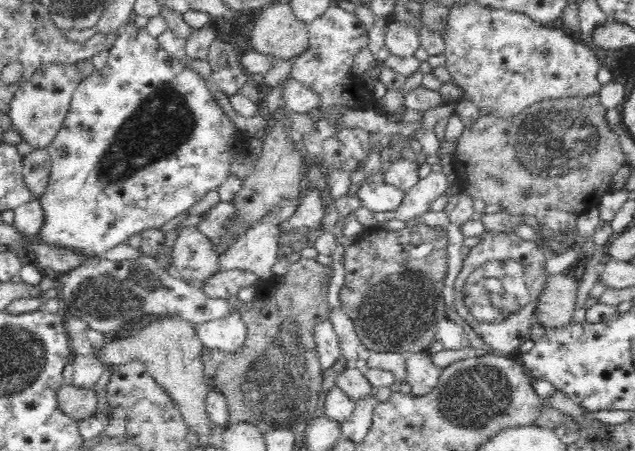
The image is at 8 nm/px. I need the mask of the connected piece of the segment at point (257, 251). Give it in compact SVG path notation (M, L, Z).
M303 193L300 194L297 199L293 201L287 201L283 203L281 207L277 207L269 217L261 219L259 223L251 226L245 233L244 236L239 238L232 247L222 252L218 257L216 265L216 271L231 271L231 270L249 270L252 271L257 277L261 277L267 280L273 271L271 270L277 259L277 250L279 248L279 241L277 241L277 232L280 227L278 225L289 216L294 214L294 211L298 208L300 199L303 197Z

